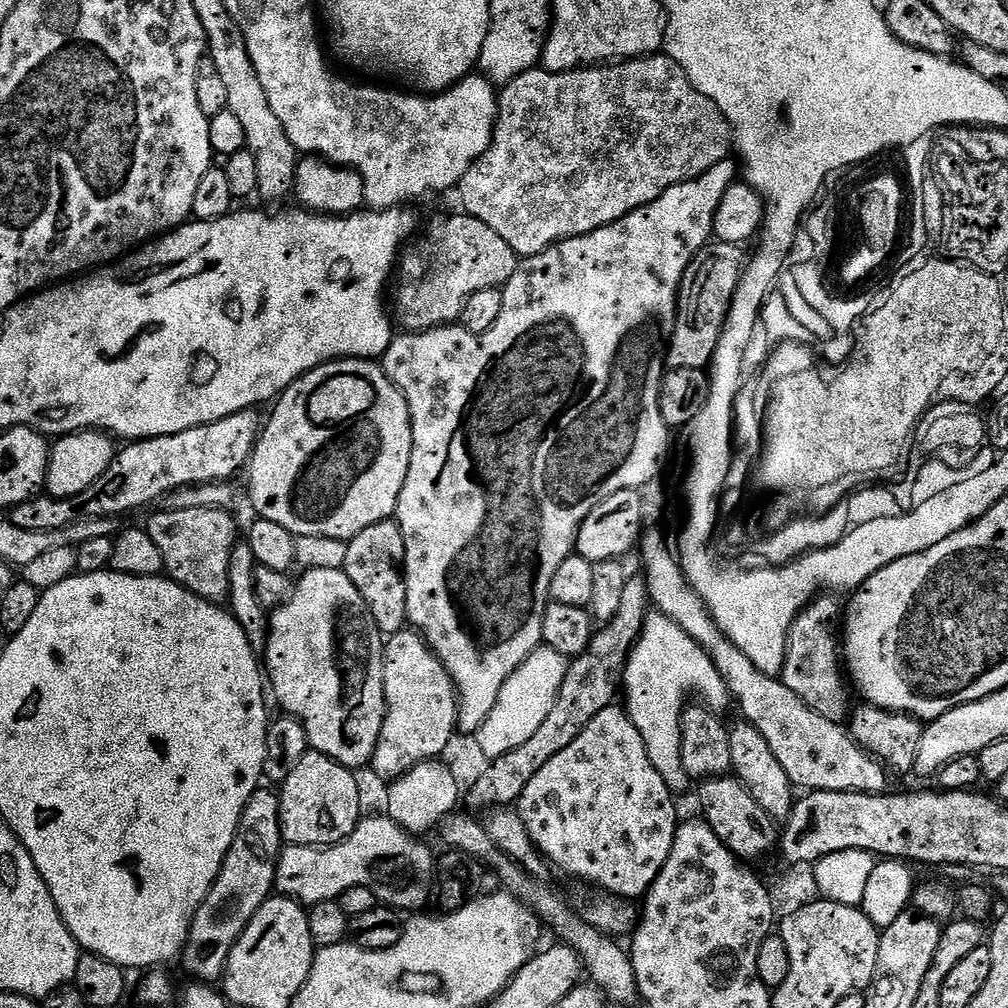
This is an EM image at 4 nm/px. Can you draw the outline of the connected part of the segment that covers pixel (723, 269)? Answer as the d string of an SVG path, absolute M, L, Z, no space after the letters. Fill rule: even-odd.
M709 242L689 262L680 283L680 296L676 299L676 325L672 327L666 344L668 368L707 369L712 355L722 338L728 311L736 299L736 293L746 272L745 249L739 244Z

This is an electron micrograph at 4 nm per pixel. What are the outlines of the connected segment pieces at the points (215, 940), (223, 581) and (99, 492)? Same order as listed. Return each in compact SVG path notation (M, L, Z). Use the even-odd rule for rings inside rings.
M267 787L257 788L256 793L250 798L250 802L246 802L236 837L222 862L222 870L192 919L188 940L184 943L182 961L184 960L185 970L197 981L216 982L223 977L224 970L228 967L228 955L238 942L238 938L244 933L246 926L252 921L258 909L273 895L276 883L276 860L280 857L282 847L280 839L280 794L279 791Z
M222 508L159 511L149 518L146 530L162 554L168 579L203 600L223 601L230 586L230 550L238 539L233 513Z
M256 410L230 414L230 418L222 418L213 424L203 424L197 428L186 430L182 434L173 436L159 436L149 440L138 440L121 447L112 459L111 466L82 494L72 497L71 500L56 500L47 494L36 496L21 504L16 504L7 513L6 519L21 530L58 530L73 523L77 518L99 518L101 516L114 516L124 518L127 512L136 512L147 504L163 501L171 492L179 488L194 488L197 484L218 484L231 481L236 471L243 469L252 458L256 442L260 439L262 431L262 416Z

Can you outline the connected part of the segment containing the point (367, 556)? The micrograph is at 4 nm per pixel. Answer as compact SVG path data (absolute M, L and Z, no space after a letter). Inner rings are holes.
M395 519L366 526L366 530L362 530L362 534L347 541L347 545L344 573L348 575L350 582L354 582L354 586L358 586L358 594L362 594L372 621L381 636L387 638L405 631L408 624L406 582L404 581L406 542Z

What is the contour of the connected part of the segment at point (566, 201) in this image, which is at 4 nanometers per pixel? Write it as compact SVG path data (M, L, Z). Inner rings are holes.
M666 54L637 56L634 60L576 68L573 72L545 72L543 67L537 66L499 89L496 101L496 125L492 131L490 146L486 154L482 154L482 158L478 158L474 166L466 170L458 185L460 204L464 207L461 209L467 215L478 218L478 222L486 222L486 226L490 226L490 230L494 230L498 238L503 238L516 251L517 257L542 254L542 250L566 238L590 234L602 226L610 226L610 222L618 222L618 218L626 218L626 214L654 202L654 198L670 190L670 186L698 179L702 174L706 174L706 170L710 170L710 166L718 166L718 162L729 159L733 148L732 128L722 114L722 110L718 110L718 106L714 106L714 102L710 102L706 94L694 90L682 66L678 66L678 62L674 62Z

